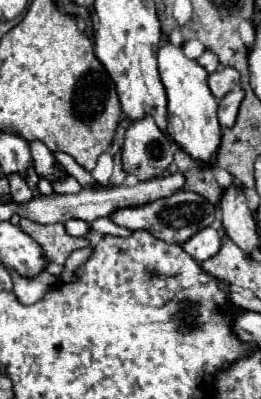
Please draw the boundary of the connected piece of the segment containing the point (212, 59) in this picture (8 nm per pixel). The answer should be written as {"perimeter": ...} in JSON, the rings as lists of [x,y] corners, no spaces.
{"perimeter":[[[205,51],[197,61],[199,61],[199,65],[203,65],[203,69],[207,69],[207,73],[217,71],[217,67],[219,67],[219,61],[211,51]]]}

